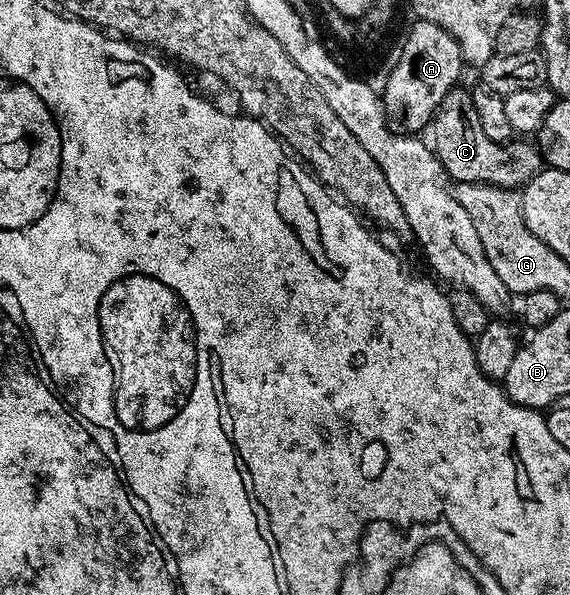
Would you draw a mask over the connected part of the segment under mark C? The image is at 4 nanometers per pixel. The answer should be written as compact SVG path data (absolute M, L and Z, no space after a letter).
M454 88L443 96L441 107L431 123L433 138L431 145L437 159L441 161L441 167L446 175L454 183L478 182L479 184L491 184L502 186L505 190L517 190L524 188L537 171L542 169L543 159L541 151L529 140L514 141L513 154L508 145L490 140L483 132L483 124L479 120L479 112L473 103L472 93L467 89Z

